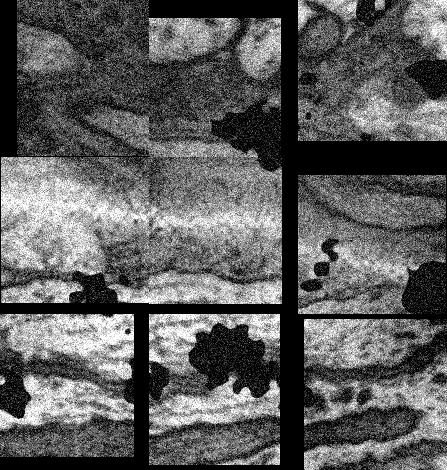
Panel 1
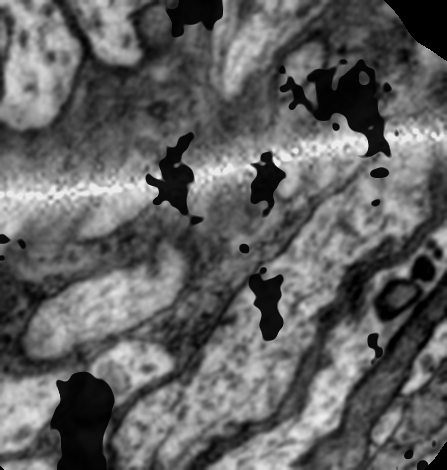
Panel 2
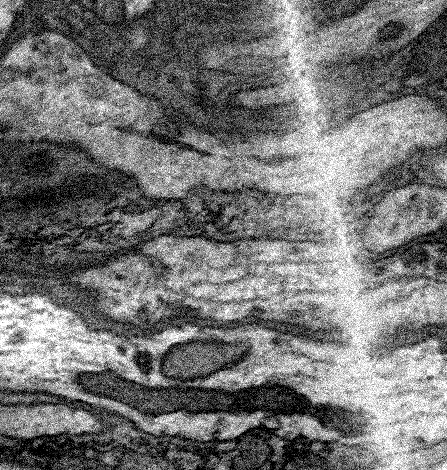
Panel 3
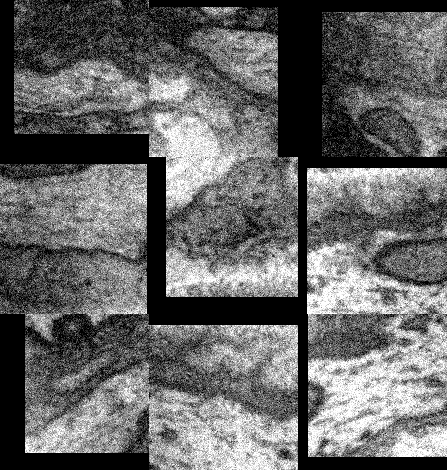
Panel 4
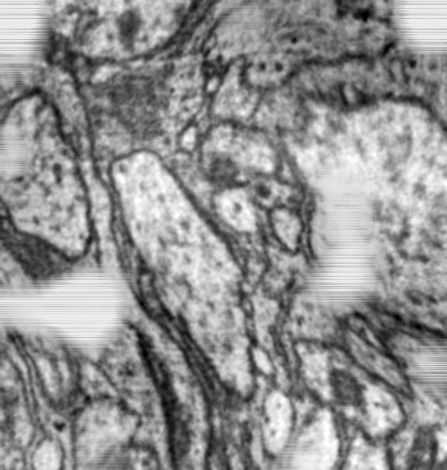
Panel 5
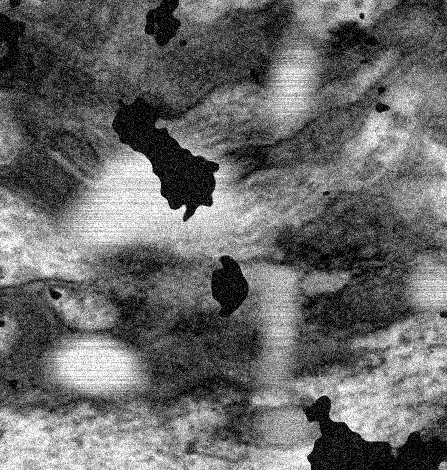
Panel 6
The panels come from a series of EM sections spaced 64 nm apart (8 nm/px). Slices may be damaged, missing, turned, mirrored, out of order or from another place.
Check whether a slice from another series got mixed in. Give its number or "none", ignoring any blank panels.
5

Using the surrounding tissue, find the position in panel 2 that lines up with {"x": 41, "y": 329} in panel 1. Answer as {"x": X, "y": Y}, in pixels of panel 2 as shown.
{"x": 179, "y": 432}

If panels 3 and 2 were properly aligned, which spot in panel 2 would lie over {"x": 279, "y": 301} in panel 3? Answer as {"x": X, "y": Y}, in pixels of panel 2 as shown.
{"x": 290, "y": 333}

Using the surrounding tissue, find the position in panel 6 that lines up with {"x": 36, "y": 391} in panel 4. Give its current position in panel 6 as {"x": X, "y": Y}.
{"x": 319, "y": 104}

